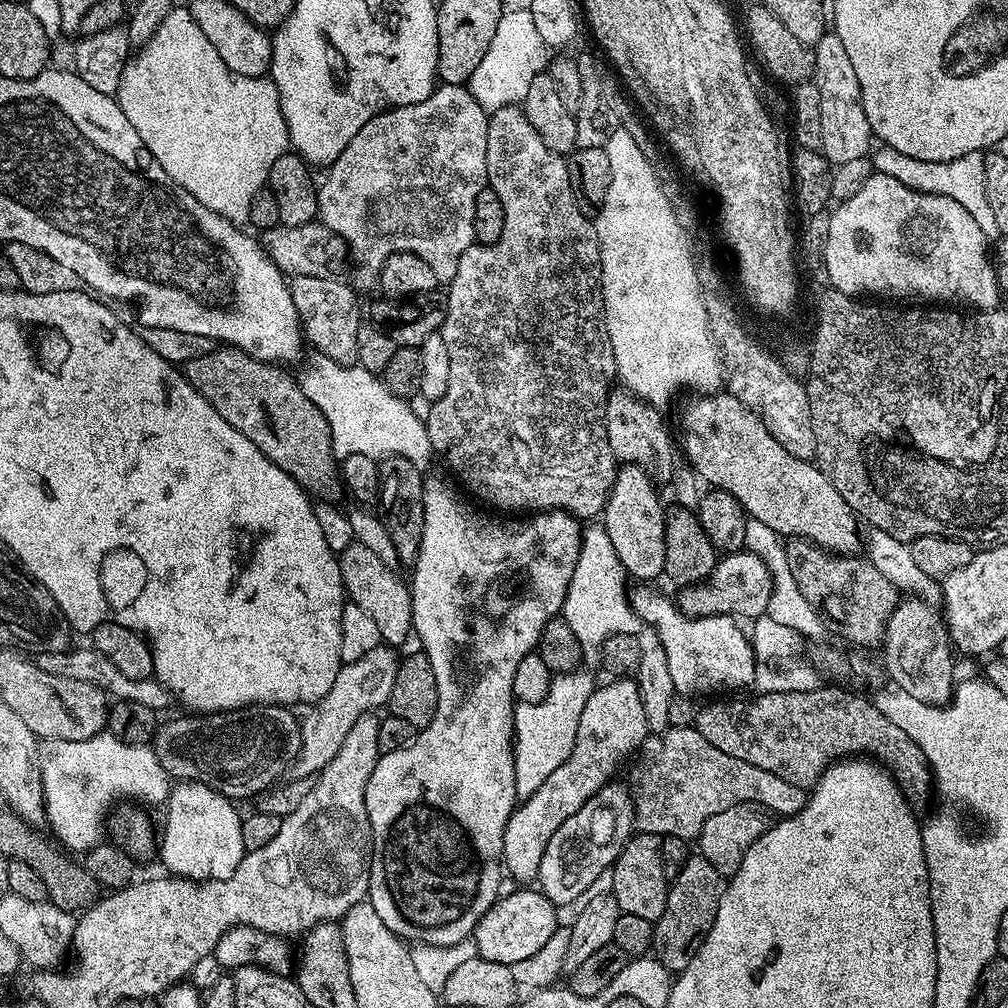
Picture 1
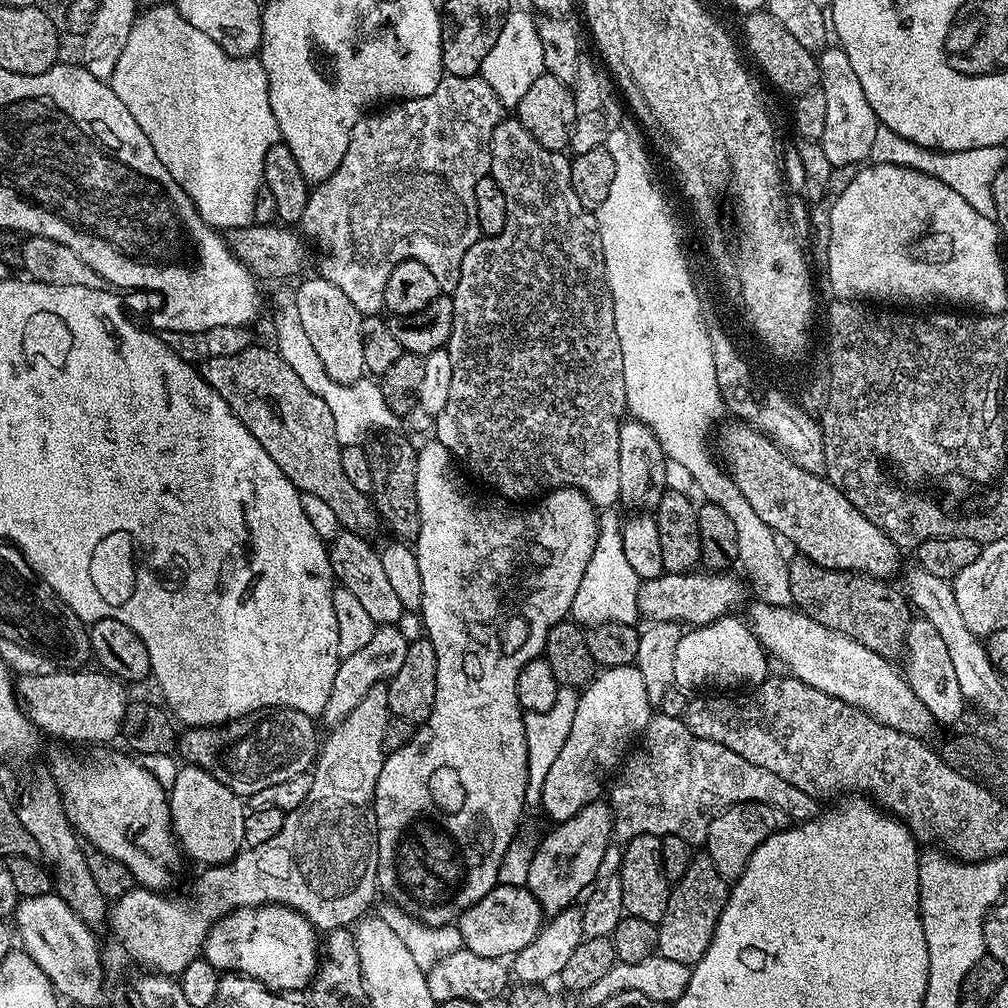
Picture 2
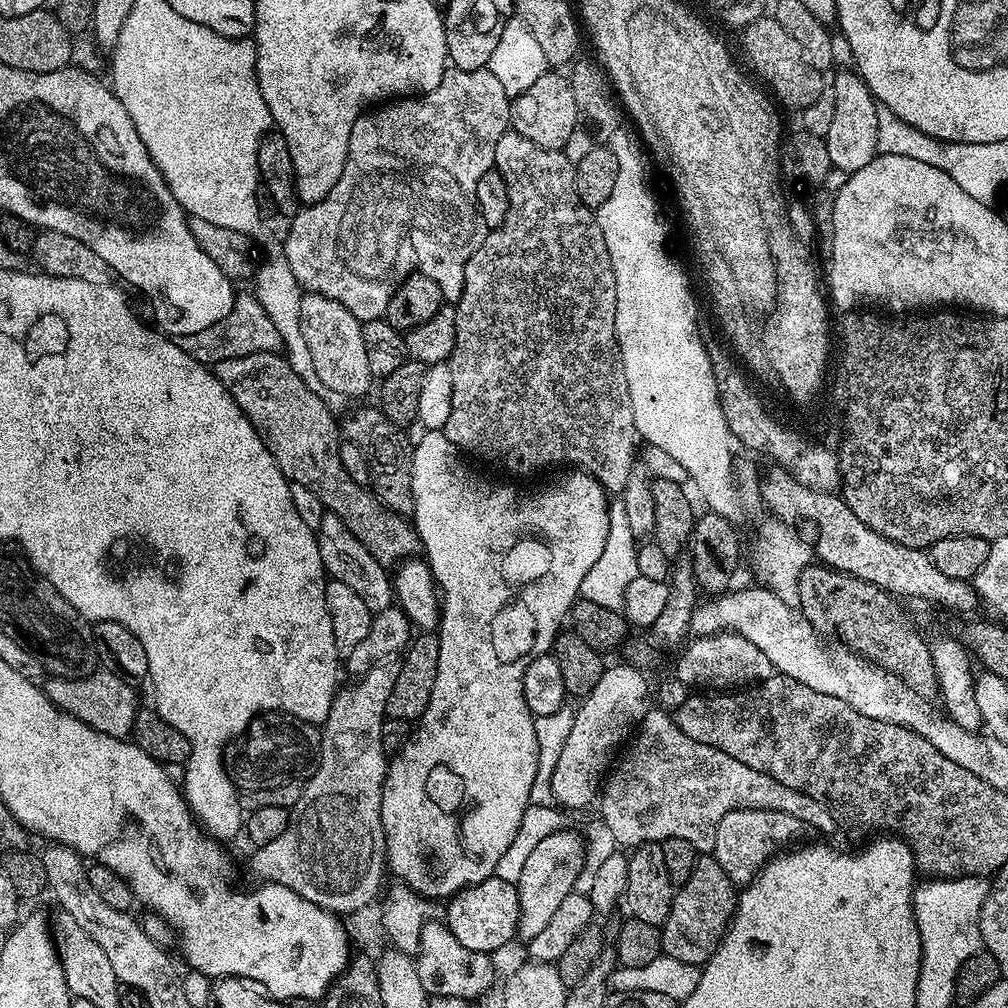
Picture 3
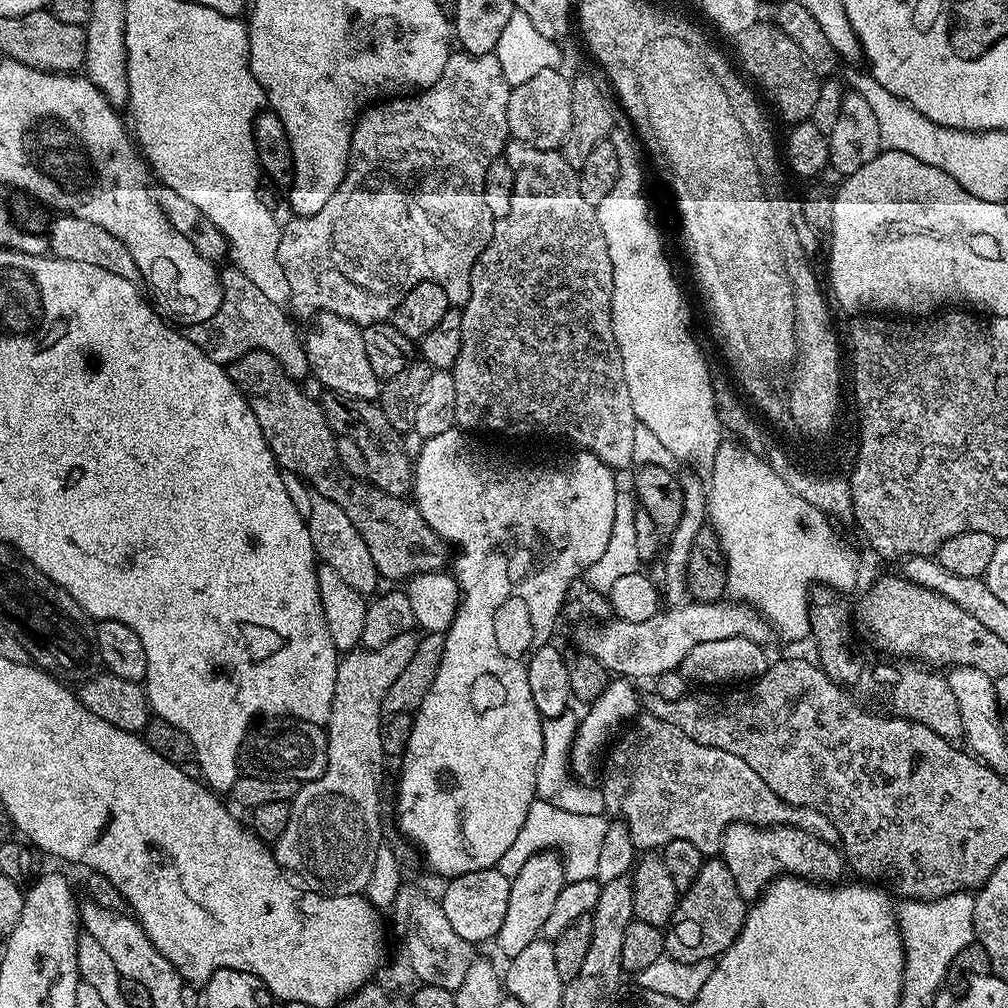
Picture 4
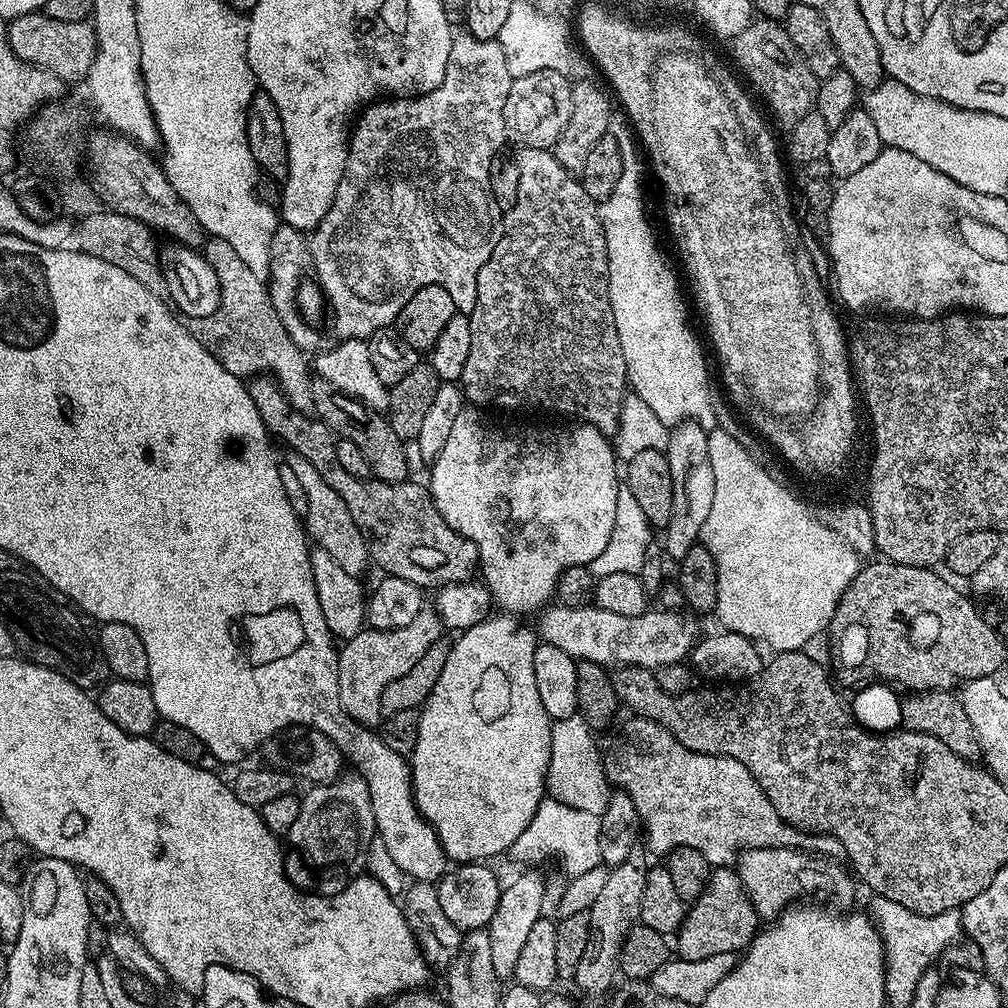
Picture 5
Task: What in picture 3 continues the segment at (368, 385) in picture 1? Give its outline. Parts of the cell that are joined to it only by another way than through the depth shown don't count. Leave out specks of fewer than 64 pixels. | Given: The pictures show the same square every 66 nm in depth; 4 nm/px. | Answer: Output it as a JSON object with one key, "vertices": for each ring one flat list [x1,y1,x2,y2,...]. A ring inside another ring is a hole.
{"vertices":[[276,254,276,256,270,257,259,268,260,265,254,272,254,277,256,276,254,295,258,298,258,302,262,302,262,308,266,310,266,314,270,314,270,320,274,322,274,328,278,330,280,343,294,374,298,374,298,378,302,378,302,382,306,382,306,386,310,386,310,390,323,393,325,389,318,378,318,373,314,371,314,361,310,359,310,350,306,350,306,338,302,338,304,289,300,287,298,278,294,278,294,270,290,270,290,266,285,262,283,255]]}

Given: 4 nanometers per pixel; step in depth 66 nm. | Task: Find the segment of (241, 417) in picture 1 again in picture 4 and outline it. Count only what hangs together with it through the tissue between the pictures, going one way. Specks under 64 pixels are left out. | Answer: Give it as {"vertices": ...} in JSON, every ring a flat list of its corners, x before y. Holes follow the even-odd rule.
{"vertices":[[251,352,231,365,230,375,240,393,246,398,250,410,254,410,254,418,258,418,258,426,262,426,262,434,274,454,277,465,285,472,297,472,315,495,326,498,330,502,338,502,338,506,342,506,346,518,350,518,350,522,354,522,354,527,358,529,358,534,362,534,362,542,366,542,366,550,370,550,370,558,374,558,374,566,385,581,404,582,423,572,439,572,447,565,444,564,447,560,449,563,449,545,428,525,426,518,416,509,411,499,386,494,370,482,342,471,336,445,338,437,326,422,324,411,315,399,311,400,292,381,293,373,283,368,278,358,265,352]]}

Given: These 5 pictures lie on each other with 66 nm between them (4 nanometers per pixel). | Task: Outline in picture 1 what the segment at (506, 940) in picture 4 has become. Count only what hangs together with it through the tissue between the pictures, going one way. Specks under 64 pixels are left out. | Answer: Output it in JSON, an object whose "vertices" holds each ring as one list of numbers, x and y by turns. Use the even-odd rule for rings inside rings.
{"vertices":[[609,782,599,788,579,810,566,818,566,822,562,822,562,826,558,826,558,830,554,830,554,838,546,842,536,875,539,891,554,905,575,905,587,893,588,887,616,863,624,843,633,835,635,819,632,793,625,785,623,788,616,782]]}

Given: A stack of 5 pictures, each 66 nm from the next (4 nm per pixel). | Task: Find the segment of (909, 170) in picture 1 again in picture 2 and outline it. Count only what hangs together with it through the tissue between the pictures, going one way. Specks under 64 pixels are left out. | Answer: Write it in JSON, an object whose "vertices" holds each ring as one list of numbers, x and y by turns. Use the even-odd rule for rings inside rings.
{"vertices":[[880,126,874,134,874,146,870,146,868,160,874,164,893,164,910,170,918,170,922,174,930,174,946,182,950,190,962,194,962,198,966,198,966,202,970,202,970,206,974,206,978,214,994,217,994,198,990,194,990,186,994,182,994,174,998,174,998,170,1005,167,1004,151,1005,149,1001,146,982,146,978,150,941,152,934,148,918,146,894,134,894,130]]}

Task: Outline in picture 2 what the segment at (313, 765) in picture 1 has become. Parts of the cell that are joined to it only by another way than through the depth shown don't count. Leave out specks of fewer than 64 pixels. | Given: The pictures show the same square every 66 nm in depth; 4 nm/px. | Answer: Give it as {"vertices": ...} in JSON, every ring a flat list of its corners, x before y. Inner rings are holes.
{"vertices":[[394,624,379,625,367,646,362,646,362,650,341,659,338,674,334,674,334,687,330,689,330,702,326,702,322,713,322,720,325,720,328,726,342,723,346,714,350,714,350,710,354,710,354,706,358,706,358,702,362,702,362,698,366,698,372,688,391,680,393,674,402,666,410,640,409,637,404,637,400,630]]}

